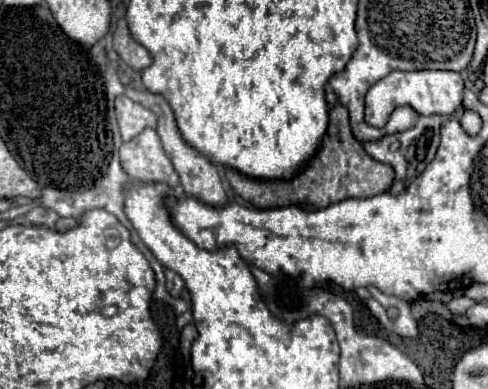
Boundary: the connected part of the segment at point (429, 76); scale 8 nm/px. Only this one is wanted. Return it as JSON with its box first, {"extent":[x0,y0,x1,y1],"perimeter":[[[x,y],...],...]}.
{"extent":[366,70,464,128],"perimeter":[[[394,70],[368,90],[368,94],[366,94],[366,122],[370,122],[370,126],[382,128],[388,122],[388,118],[396,106],[410,106],[420,116],[432,116],[432,114],[450,116],[454,110],[458,110],[462,106],[462,90],[464,90],[464,80],[458,72]]]}

